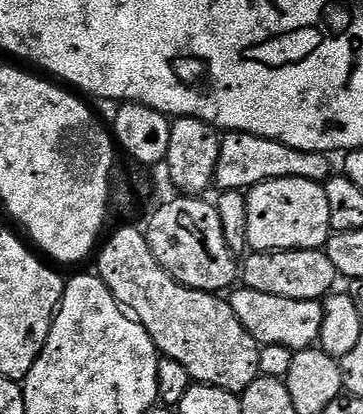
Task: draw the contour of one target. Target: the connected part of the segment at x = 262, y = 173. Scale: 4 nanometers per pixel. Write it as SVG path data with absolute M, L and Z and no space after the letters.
M226 132L219 147L219 163L215 178L216 188L242 189L248 191L255 185L275 179L307 179L324 183L329 180L330 158L324 153L299 151L295 147L287 147L275 139L267 139L250 133Z

